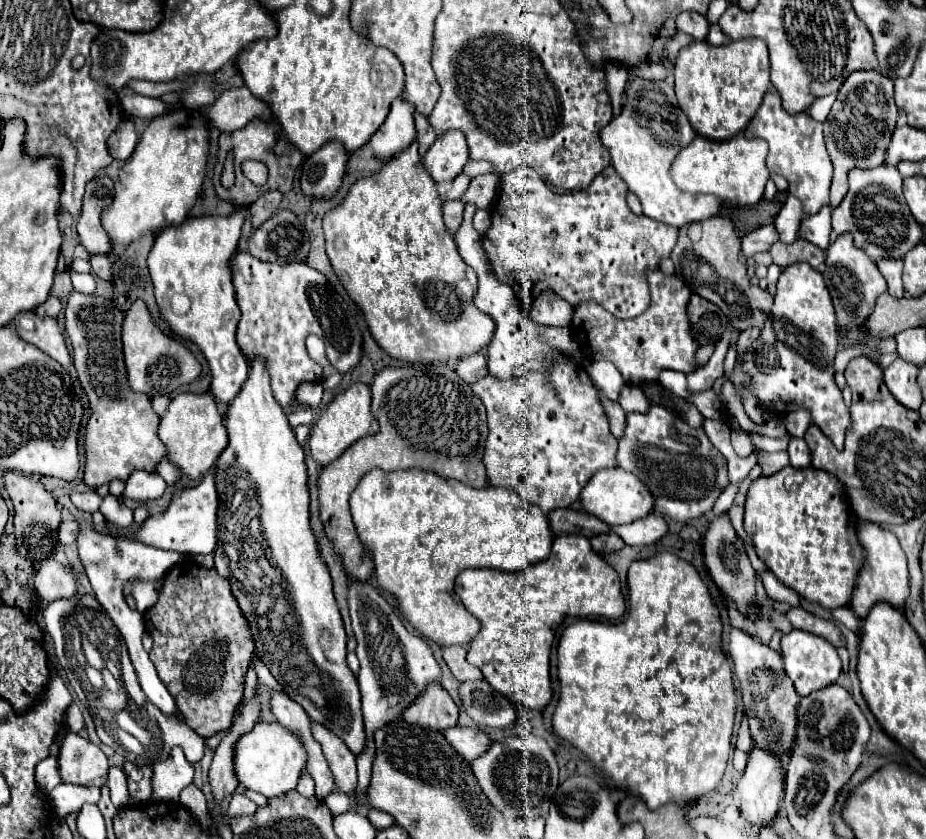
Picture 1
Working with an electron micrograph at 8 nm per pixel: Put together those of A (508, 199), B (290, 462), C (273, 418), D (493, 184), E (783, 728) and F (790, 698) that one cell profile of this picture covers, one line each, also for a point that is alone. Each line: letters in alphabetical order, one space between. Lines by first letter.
A
B C
D
E F

